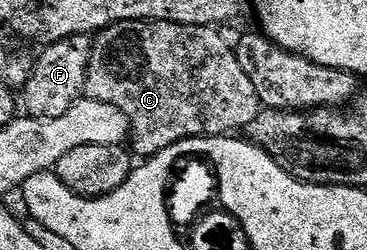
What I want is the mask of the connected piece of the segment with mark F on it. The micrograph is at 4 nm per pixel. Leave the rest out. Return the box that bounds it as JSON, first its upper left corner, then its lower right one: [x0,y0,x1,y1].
[23,36,93,120]

